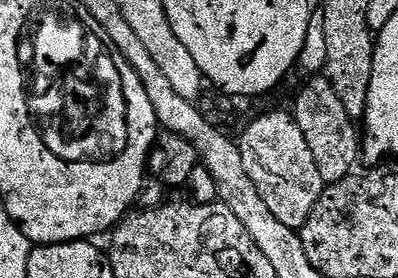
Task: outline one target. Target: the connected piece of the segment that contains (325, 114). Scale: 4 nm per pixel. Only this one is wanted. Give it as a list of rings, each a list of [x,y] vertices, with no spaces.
[[[326,77],[312,79],[296,97],[296,124],[306,136],[306,145],[310,145],[310,153],[314,153],[314,161],[318,165],[318,173],[322,173],[325,185],[342,181],[357,170],[356,162],[362,159],[362,135],[356,132],[357,124],[346,113],[338,93],[334,93],[334,85]]]

